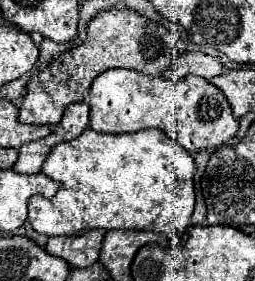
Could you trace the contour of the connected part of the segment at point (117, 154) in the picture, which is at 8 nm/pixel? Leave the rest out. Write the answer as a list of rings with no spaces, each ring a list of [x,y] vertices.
[[[86,128],[78,138],[60,142],[48,154],[42,172],[58,180],[62,186],[52,198],[32,196],[28,200],[28,222],[32,228],[46,236],[78,236],[80,232],[92,228],[106,230],[150,230],[166,236],[171,247],[182,248],[184,233],[190,226],[190,216],[194,210],[194,160],[192,156],[176,144],[164,130],[140,130],[132,134],[100,134],[92,128]]]

